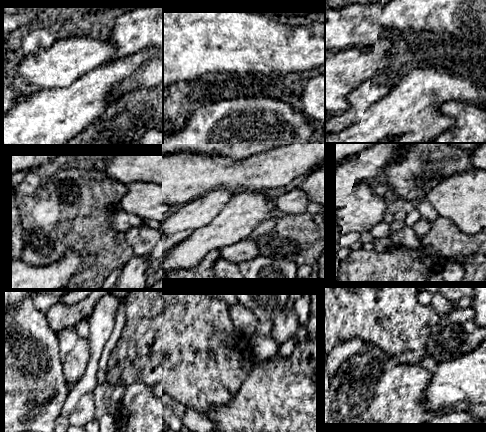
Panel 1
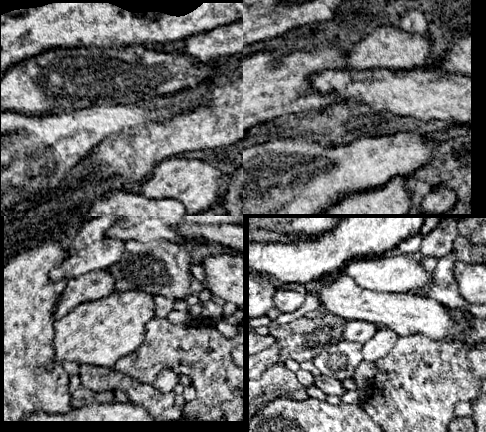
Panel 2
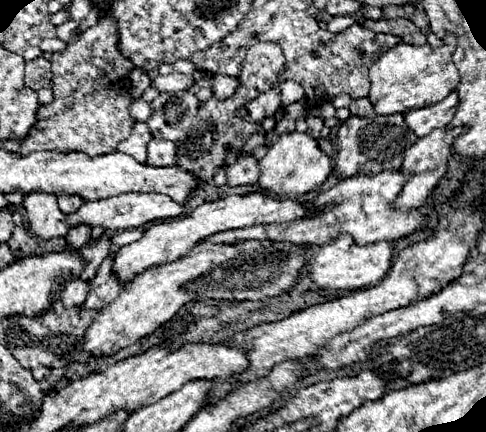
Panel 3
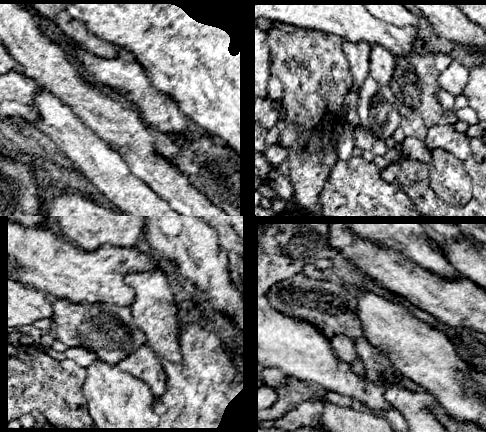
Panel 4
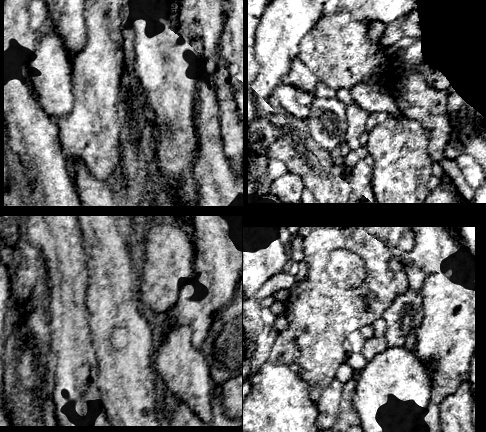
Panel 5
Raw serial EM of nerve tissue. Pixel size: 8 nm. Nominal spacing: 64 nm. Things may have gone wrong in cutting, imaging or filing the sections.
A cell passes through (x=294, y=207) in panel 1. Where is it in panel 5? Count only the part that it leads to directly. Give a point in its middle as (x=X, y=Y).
(x=290, y=184)

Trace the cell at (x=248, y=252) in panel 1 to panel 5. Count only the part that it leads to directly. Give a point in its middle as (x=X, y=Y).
(x=293, y=98)

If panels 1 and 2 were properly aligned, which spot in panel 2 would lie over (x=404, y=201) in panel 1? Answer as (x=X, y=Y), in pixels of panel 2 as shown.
(x=179, y=288)

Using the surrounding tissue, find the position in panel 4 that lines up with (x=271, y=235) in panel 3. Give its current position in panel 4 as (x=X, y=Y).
(x=16, y=238)

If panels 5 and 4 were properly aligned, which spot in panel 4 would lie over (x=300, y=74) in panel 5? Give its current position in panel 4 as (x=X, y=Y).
(x=354, y=48)

